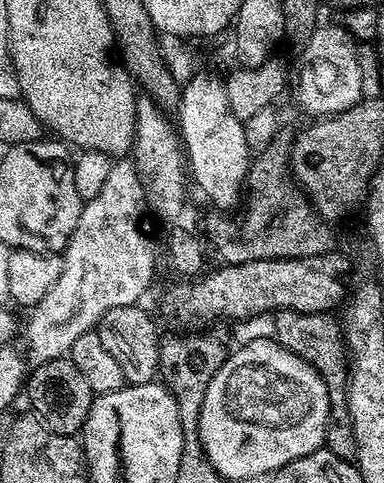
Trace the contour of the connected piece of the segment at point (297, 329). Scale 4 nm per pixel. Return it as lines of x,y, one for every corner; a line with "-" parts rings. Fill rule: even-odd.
280,309
274,314
274,340
286,347
290,353
305,359
321,375
329,391
329,417
327,419
327,439
325,448
333,451
341,459
354,462
357,445
354,442
353,423
350,422
349,403
347,402
348,349
341,332
340,322
331,318
330,312
302,313
292,309

